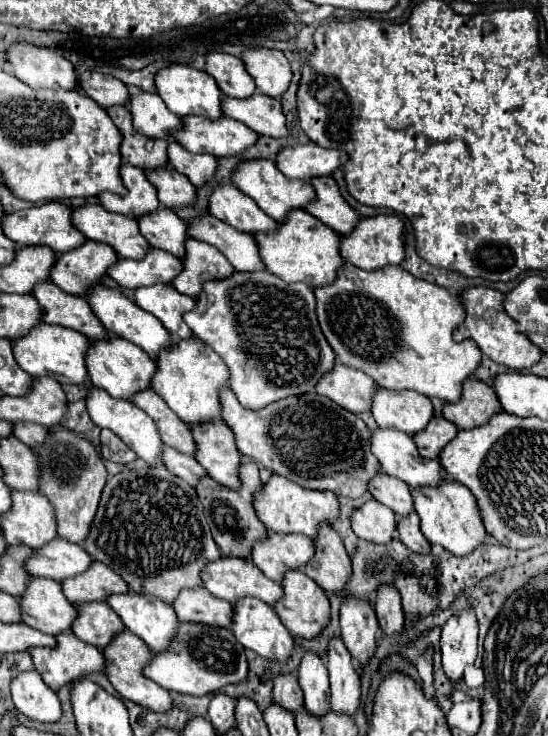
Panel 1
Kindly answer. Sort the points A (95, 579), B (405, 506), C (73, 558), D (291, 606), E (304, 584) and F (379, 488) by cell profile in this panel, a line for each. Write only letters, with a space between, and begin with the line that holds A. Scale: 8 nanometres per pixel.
A
B F
C
D E

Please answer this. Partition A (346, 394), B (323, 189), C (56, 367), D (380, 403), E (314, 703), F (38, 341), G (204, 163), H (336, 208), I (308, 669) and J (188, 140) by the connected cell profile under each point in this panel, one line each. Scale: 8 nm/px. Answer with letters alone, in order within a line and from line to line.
A
B H
C F
D
E I
G
J

